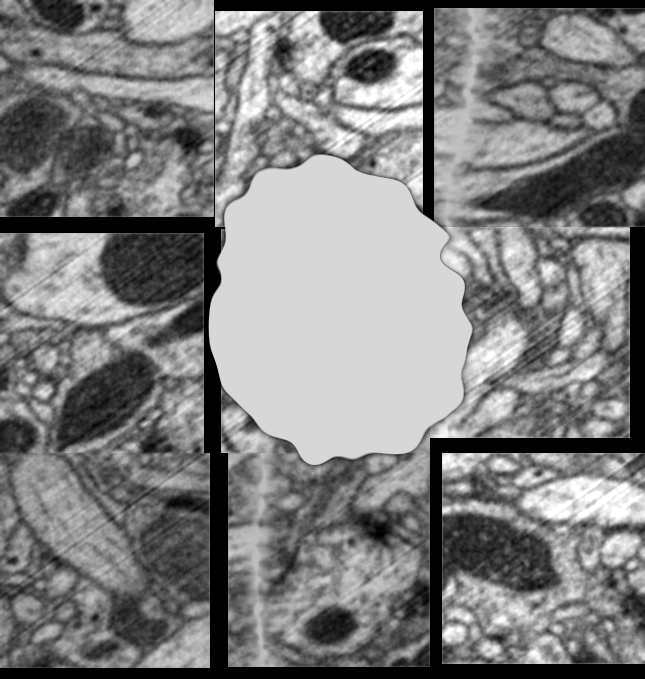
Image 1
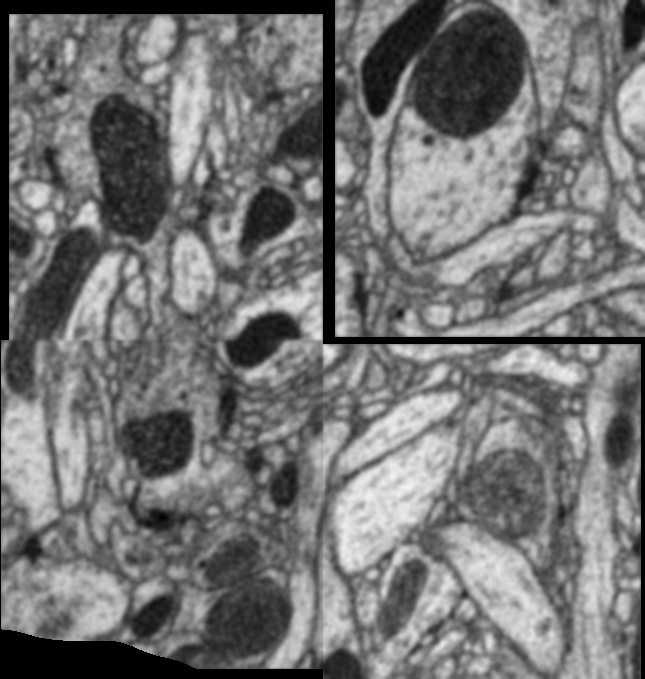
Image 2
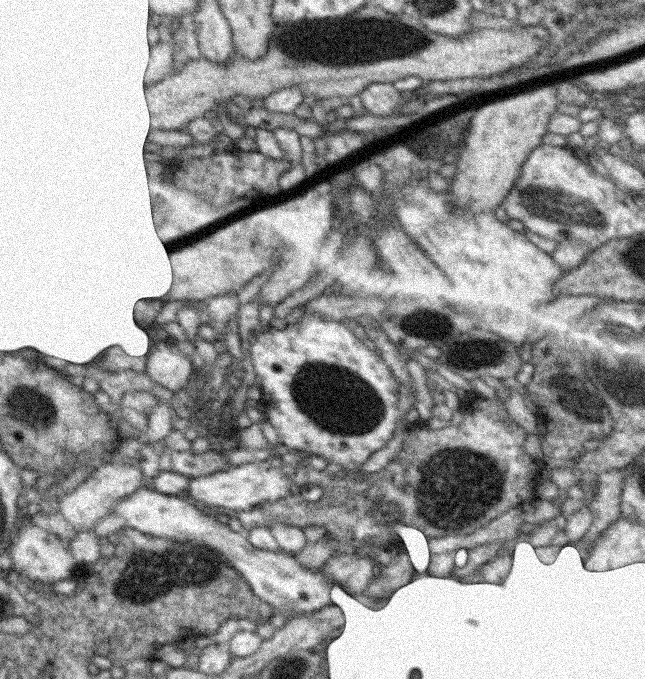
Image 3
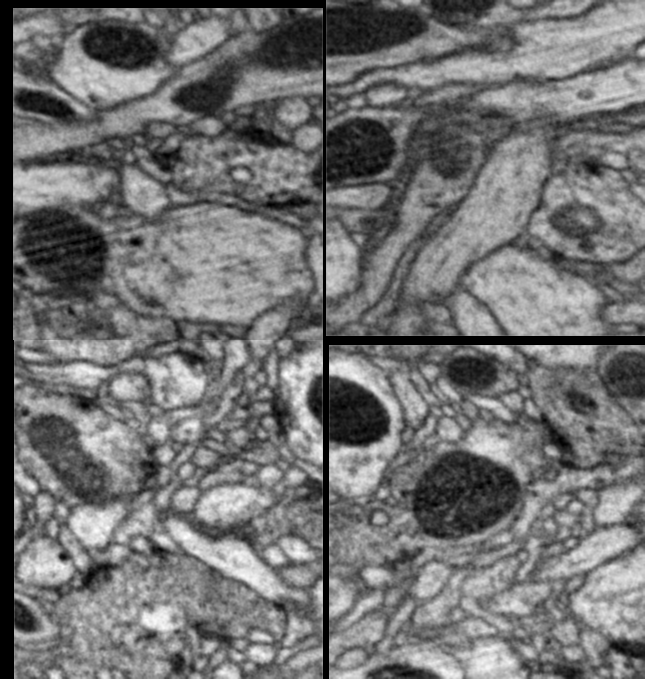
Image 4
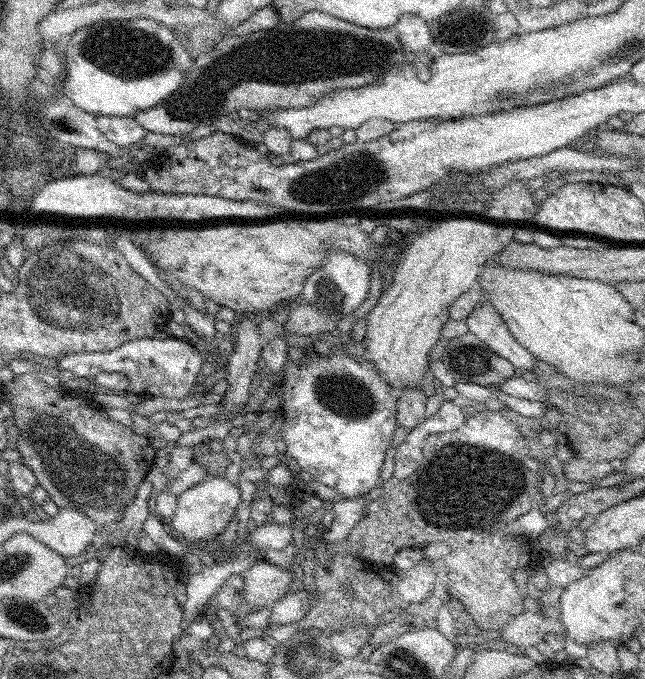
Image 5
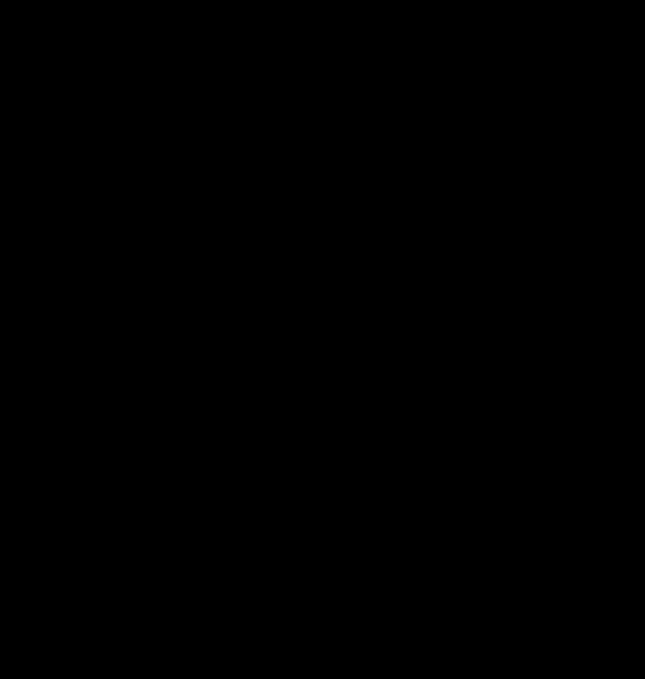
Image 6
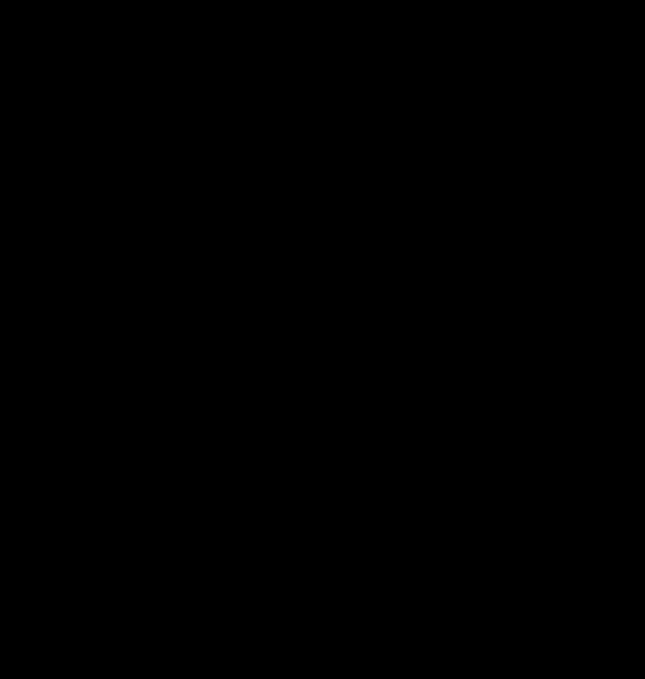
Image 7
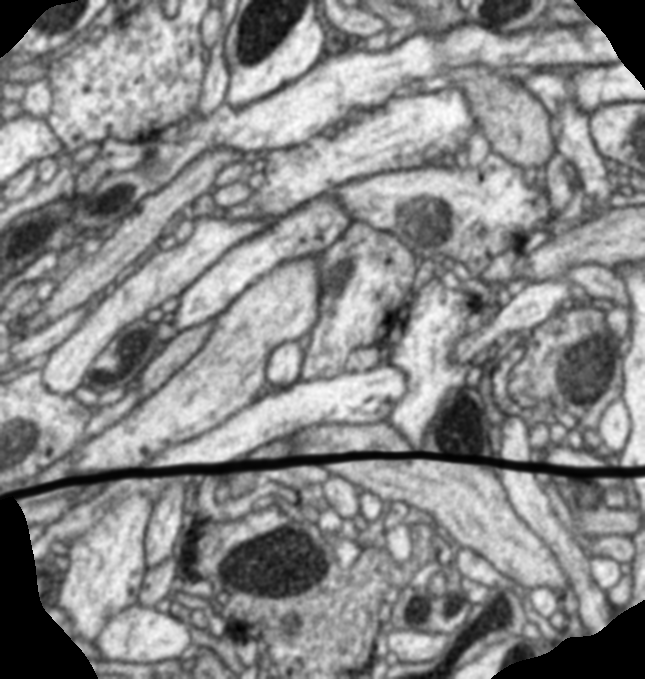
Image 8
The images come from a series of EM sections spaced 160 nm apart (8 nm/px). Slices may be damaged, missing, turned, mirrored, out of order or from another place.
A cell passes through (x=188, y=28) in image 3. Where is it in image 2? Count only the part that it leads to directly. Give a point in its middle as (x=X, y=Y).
(x=630, y=228)

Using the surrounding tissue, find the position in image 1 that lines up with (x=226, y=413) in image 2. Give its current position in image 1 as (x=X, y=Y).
(x=241, y=631)

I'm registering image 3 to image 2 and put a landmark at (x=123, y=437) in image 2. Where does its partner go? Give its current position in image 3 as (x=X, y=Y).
(x=462, y=521)

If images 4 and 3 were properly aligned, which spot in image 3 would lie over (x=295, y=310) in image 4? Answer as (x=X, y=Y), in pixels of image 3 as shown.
(x=285, y=293)

